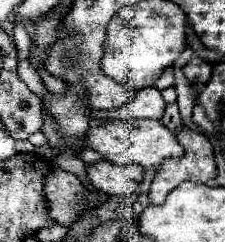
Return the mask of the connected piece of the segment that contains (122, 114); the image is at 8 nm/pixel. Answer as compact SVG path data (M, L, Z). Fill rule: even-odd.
M155 87L143 89L137 95L135 103L129 103L125 109L117 109L117 111L105 111L90 109L89 114L93 119L119 119L119 121L127 121L127 119L135 119L135 117L147 117L147 119L161 119L165 111L165 101L161 97L161 91Z

